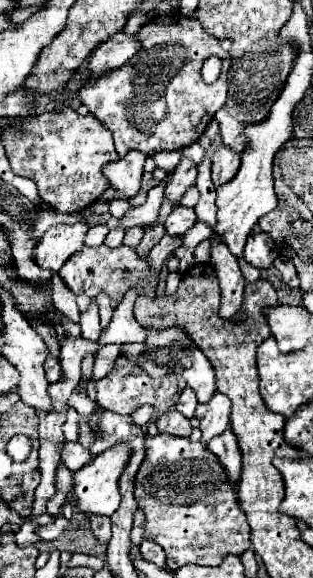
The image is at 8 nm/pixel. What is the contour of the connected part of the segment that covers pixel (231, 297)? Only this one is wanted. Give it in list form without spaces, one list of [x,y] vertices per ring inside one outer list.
[[[211,237],[211,245],[213,245],[211,265],[221,283],[219,315],[221,315],[221,319],[231,319],[241,309],[245,279],[243,279],[237,259],[231,255],[231,251],[225,247],[225,243],[221,243],[221,239],[217,239],[217,237]]]

